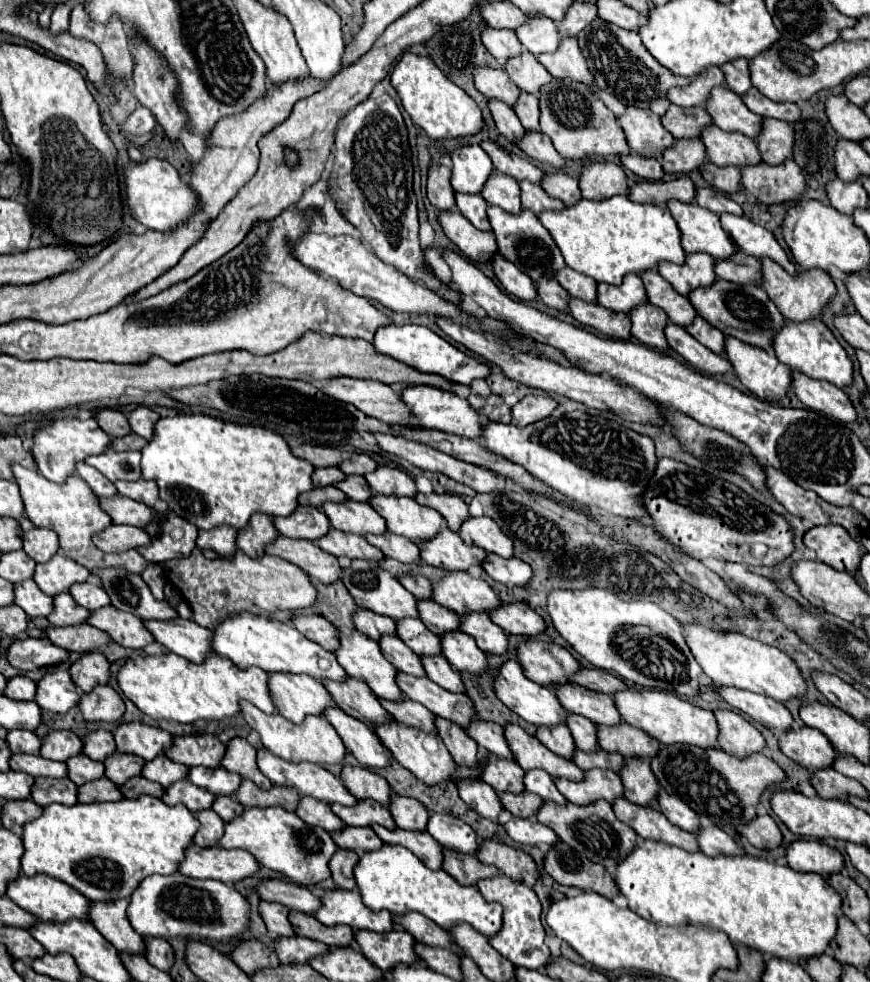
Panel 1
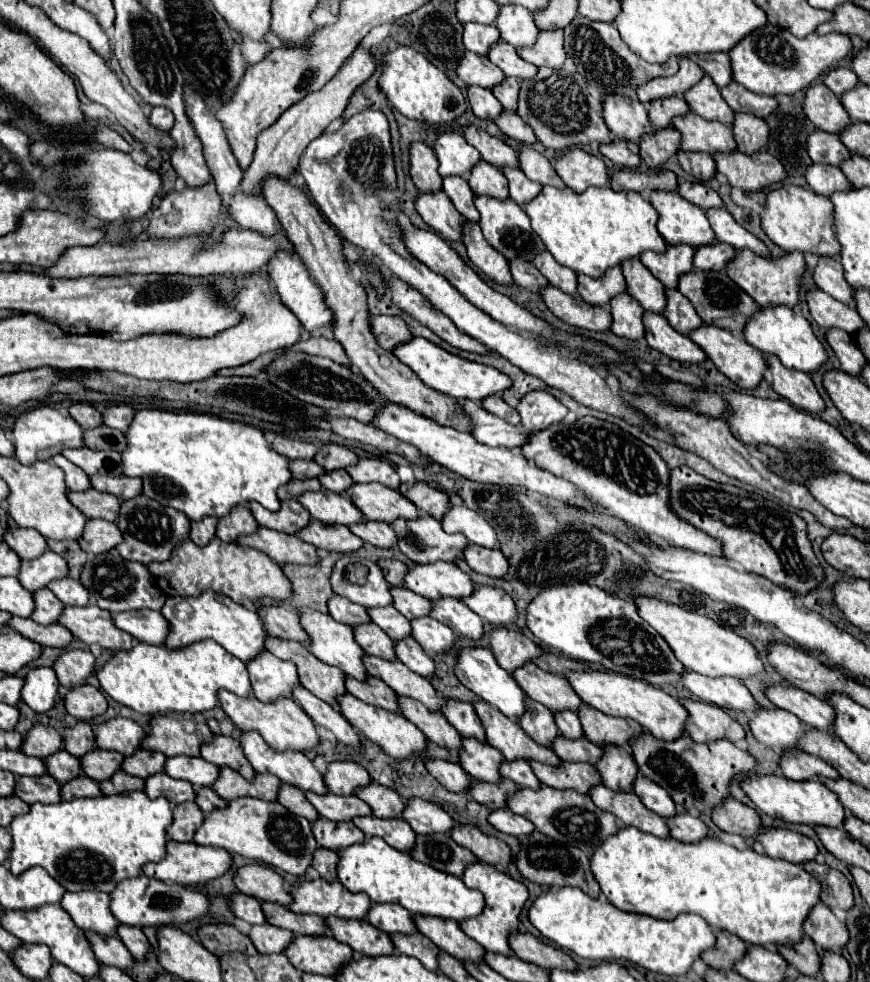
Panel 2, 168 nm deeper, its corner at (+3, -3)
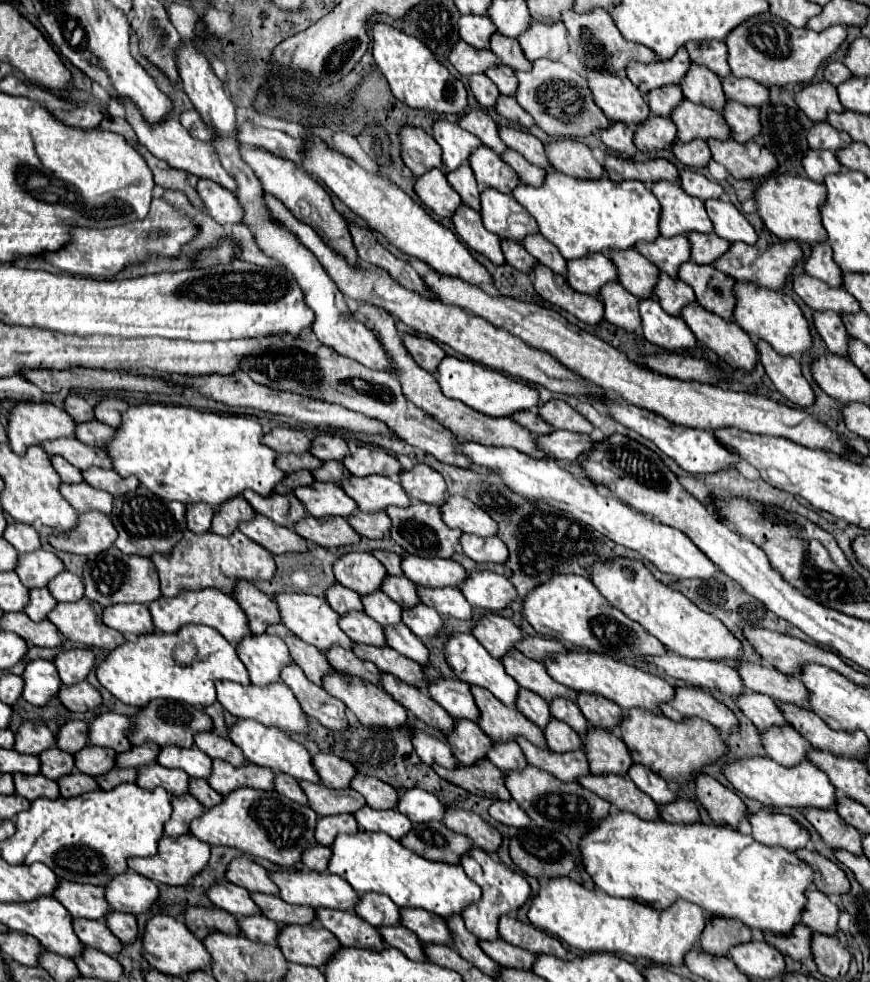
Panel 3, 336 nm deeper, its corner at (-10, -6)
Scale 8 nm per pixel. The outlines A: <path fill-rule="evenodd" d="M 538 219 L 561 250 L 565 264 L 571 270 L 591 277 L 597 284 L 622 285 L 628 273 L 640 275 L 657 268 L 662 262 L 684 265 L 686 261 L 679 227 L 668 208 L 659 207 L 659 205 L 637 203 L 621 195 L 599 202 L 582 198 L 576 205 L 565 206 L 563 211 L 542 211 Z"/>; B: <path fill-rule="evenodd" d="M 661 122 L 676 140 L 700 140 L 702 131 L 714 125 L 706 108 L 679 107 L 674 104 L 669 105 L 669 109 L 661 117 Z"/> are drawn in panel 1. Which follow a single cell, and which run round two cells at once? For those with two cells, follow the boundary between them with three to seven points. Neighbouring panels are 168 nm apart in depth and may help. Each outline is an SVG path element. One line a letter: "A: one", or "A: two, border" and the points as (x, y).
A: one
B: one

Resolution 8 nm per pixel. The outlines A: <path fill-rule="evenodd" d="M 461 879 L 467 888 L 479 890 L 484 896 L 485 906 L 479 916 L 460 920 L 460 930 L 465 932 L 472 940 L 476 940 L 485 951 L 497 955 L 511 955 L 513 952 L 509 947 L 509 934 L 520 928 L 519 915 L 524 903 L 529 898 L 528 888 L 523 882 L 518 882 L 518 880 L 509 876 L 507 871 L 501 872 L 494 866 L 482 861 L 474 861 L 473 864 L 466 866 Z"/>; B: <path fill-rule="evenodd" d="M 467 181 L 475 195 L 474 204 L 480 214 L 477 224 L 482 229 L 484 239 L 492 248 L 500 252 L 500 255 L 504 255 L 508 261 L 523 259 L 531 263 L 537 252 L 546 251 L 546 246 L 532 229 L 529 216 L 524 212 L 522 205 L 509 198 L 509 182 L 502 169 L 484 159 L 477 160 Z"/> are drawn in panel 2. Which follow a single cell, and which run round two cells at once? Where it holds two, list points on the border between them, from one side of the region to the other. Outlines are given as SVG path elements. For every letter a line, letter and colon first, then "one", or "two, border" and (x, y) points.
A: one
B: two, border (475, 195), (487, 194), (497, 199), (508, 197)

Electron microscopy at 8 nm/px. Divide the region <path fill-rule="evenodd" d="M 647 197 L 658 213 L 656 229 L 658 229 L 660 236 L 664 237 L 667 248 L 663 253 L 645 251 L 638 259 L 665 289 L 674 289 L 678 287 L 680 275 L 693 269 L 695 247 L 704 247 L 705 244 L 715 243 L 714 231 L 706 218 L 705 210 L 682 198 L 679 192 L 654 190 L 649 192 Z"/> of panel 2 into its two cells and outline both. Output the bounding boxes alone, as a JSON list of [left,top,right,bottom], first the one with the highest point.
[[647,190,715,247],[638,244,695,289]]

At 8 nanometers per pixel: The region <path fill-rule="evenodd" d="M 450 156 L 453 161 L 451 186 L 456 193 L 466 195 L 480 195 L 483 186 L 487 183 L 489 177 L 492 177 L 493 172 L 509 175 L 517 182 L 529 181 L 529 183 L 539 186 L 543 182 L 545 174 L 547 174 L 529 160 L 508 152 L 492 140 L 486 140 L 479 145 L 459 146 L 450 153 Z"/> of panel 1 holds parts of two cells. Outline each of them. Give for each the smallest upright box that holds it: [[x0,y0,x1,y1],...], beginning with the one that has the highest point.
[[481,140,547,186],[450,144,494,195]]

